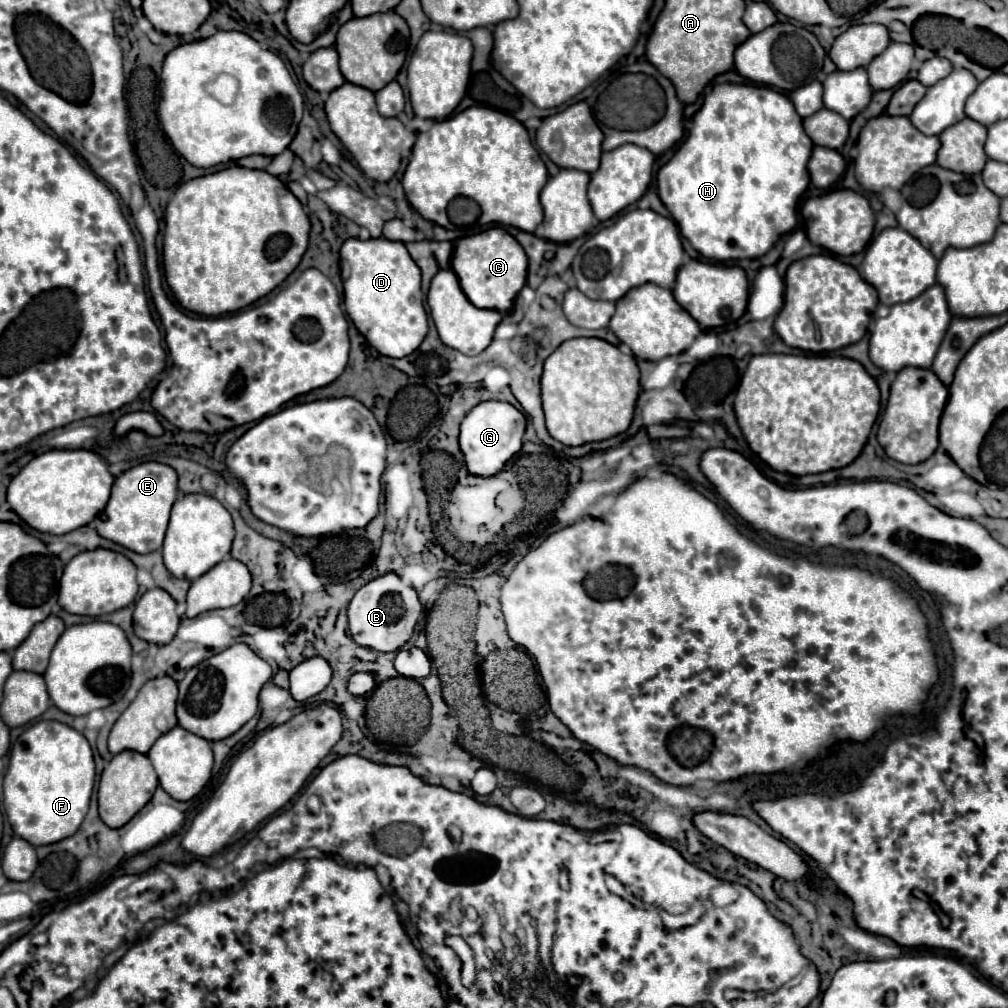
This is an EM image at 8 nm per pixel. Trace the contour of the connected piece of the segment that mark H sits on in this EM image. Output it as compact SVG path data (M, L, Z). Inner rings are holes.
M720 83L714 85L712 93L704 99L702 109L694 115L692 119L692 129L686 137L686 141L680 145L680 149L674 153L674 157L662 167L662 171L658 171L658 195L660 195L660 177L662 177L662 203L666 205L666 209L670 211L670 215L674 217L674 221L678 223L680 233L684 233L684 237L690 241L690 245L706 259L714 259L714 261L728 261L728 259L756 259L766 255L772 245L784 235L790 233L796 223L798 223L798 201L802 197L802 193L806 191L808 183L810 183L810 175L806 171L806 163L810 159L810 151L812 151L814 143L810 141L810 137L802 131L802 119L800 115L794 111L794 105L790 103L789 97L779 91L774 91L770 87L762 87L762 85L734 85L734 83Z

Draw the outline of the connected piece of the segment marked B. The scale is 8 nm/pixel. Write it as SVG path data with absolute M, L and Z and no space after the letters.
M386 573L362 589L356 591L354 599L348 607L348 621L350 621L350 635L352 639L372 651L390 653L400 651L414 633L414 627L422 615L422 605L418 595L412 587L404 585L396 573Z

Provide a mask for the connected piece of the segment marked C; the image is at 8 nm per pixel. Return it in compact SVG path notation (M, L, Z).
M492 227L472 237L458 239L454 243L452 269L462 283L466 297L482 309L494 309L500 313L514 311L514 299L520 289L526 285L528 275L528 257L520 243L500 227Z

